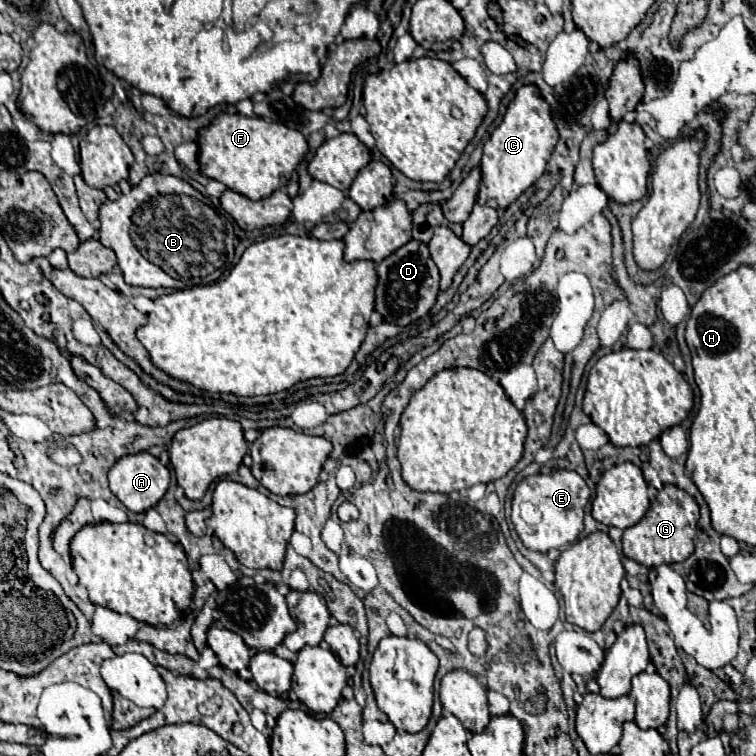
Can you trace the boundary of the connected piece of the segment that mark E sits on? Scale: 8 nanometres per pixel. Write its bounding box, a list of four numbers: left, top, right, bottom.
[512,470,590,552]

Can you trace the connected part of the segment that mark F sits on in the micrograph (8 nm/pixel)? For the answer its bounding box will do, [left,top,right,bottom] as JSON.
[198,112,308,200]

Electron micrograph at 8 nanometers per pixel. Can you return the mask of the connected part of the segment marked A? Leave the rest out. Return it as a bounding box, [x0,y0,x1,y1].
[108,452,170,512]

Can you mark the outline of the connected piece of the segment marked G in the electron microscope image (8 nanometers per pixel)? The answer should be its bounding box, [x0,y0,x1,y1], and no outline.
[622,484,700,568]

